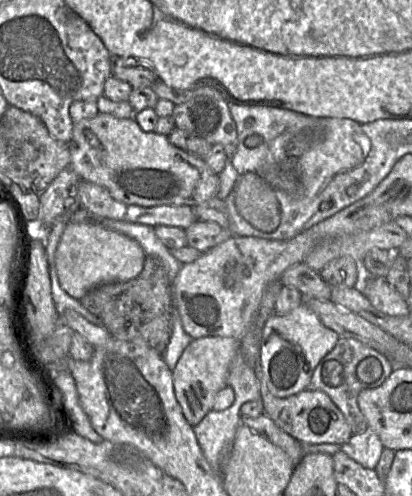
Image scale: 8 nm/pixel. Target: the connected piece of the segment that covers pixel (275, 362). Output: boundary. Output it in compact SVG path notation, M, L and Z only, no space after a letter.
M304 303L288 314L271 315L263 328L260 350L260 364L268 391L275 397L288 398L307 390L316 366L336 346L339 338Z

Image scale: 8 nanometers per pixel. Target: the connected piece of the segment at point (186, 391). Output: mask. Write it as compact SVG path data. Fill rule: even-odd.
M207 336L192 340L184 349L173 370L173 388L177 402L190 426L195 427L213 410L217 394L227 387L229 366L240 350L240 340L232 337Z

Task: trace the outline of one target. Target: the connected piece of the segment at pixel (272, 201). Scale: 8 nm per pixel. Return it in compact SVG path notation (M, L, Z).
M257 173L242 174L234 185L234 200L239 214L255 228L274 231L280 223L280 205L274 188Z

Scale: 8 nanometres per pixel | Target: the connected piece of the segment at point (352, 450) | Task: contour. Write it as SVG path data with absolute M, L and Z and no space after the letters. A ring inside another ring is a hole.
M370 428L354 434L342 445L342 451L365 468L375 469L384 446L379 436Z

